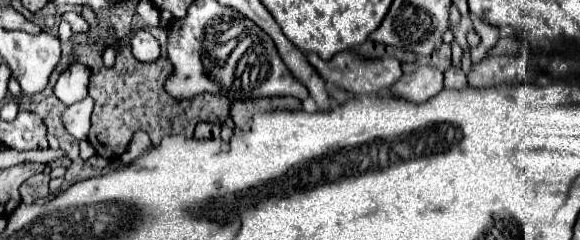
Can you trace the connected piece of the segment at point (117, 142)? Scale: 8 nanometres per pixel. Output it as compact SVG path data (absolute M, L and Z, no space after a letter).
M89 41L79 43L71 51L69 65L79 63L91 69L89 77L89 95L95 101L93 115L91 115L91 131L89 143L93 145L95 153L103 159L117 159L125 153L131 137L135 131L143 129L153 145L159 145L161 137L165 135L185 135L193 137L193 129L199 121L221 123L229 117L231 101L223 95L201 93L193 99L175 99L165 93L165 79L173 73L173 65L169 59L157 59L155 63L139 63L135 61L129 43L117 41L115 63L111 67L103 65L103 51L107 49L107 41Z

